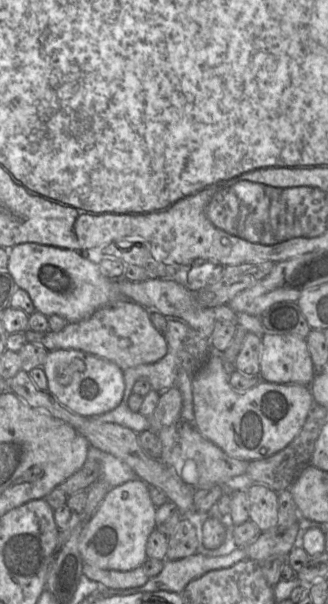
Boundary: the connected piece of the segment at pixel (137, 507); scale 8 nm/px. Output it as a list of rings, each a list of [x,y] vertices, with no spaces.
[[[138,477],[109,489],[81,537],[80,554],[84,563],[116,571],[130,571],[143,566],[148,558],[146,545],[149,535],[156,528],[156,510],[150,497],[149,485]]]

